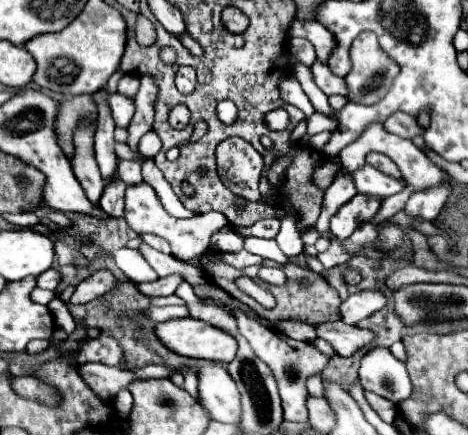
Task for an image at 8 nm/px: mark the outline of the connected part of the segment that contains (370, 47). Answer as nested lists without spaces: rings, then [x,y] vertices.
[[[372,31],[360,33],[350,47],[350,59],[352,59],[352,69],[344,77],[344,81],[348,85],[348,101],[362,103],[362,105],[372,105],[372,103],[378,103],[380,99],[384,99],[392,81],[400,73],[400,67],[396,65],[396,61],[392,57],[388,57],[384,53],[384,49],[378,43],[376,33],[372,33]]]

